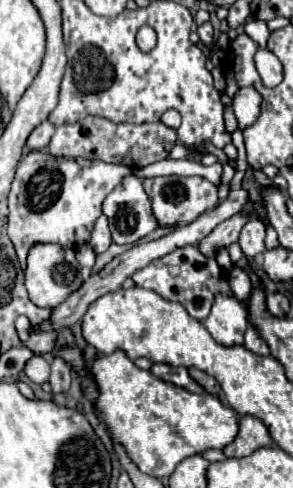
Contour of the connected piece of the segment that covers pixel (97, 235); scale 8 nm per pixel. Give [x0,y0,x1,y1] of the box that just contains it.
[90,215,112,255]

